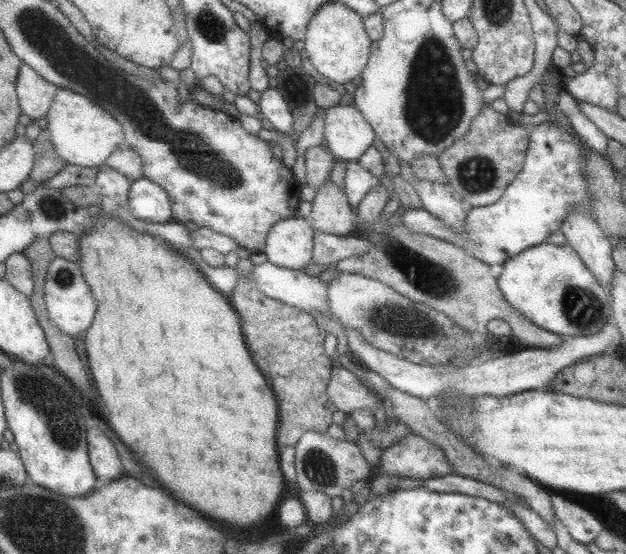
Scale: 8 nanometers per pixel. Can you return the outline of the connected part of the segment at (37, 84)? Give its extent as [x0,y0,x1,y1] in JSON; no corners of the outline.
[16,63,58,121]

